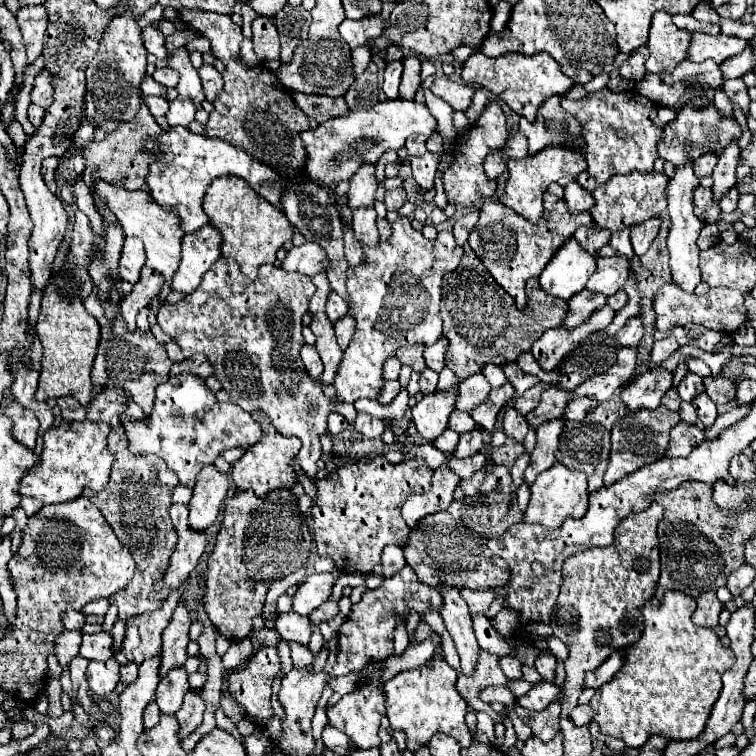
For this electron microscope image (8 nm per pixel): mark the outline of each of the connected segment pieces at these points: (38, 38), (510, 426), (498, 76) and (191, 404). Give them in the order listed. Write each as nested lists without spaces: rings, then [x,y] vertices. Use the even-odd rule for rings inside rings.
[[[28,5],[28,7],[20,7],[16,13],[22,37],[24,37],[24,45],[26,45],[26,53],[28,53],[28,65],[32,65],[40,53],[42,53],[42,45],[44,45],[44,33],[46,33],[46,9],[44,5]]]
[[[510,407],[504,413],[504,433],[508,437],[514,437],[516,441],[524,441],[526,433],[528,433],[528,421],[526,421],[526,417]]]
[[[476,51],[470,55],[468,61],[464,61],[462,79],[466,83],[478,83],[480,87],[486,87],[494,95],[498,95],[512,111],[526,117],[528,121],[536,117],[536,111],[544,99],[552,95],[564,95],[574,83],[560,71],[560,65],[552,57],[548,57],[548,53],[536,53],[532,57],[520,53],[508,53],[504,57],[492,59]]]
[[[182,373],[180,377],[170,377],[166,383],[156,387],[156,403],[152,415],[138,421],[124,421],[124,431],[128,437],[128,449],[136,455],[154,453],[166,461],[168,469],[178,475],[180,485],[194,487],[196,475],[204,465],[212,465],[214,459],[230,447],[248,449],[256,445],[262,437],[260,425],[234,403],[218,403],[214,393],[206,387],[204,379]]]

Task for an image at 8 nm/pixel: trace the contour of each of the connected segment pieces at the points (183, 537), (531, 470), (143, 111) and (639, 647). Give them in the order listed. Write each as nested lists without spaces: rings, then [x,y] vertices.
[[[174,503],[170,507],[170,517],[174,523],[174,529],[178,533],[176,549],[170,557],[170,567],[164,571],[160,579],[154,581],[154,589],[176,589],[198,565],[198,559],[204,553],[206,547],[206,535],[202,531],[194,531],[188,525],[188,505]]]
[[[556,419],[556,421],[544,421],[544,425],[540,425],[536,429],[536,435],[538,435],[538,443],[534,447],[534,451],[530,453],[530,465],[526,467],[526,473],[524,473],[524,479],[528,483],[534,483],[534,479],[550,469],[554,463],[556,463],[556,451],[558,451],[558,439],[560,439],[560,433],[564,429],[564,419]]]
[[[142,105],[138,115],[134,117],[132,123],[128,125],[122,125],[122,129],[114,131],[114,133],[106,133],[106,131],[96,131],[94,133],[94,139],[82,149],[82,155],[86,159],[86,169],[84,169],[84,181],[88,187],[92,187],[92,183],[96,179],[104,179],[108,183],[114,183],[114,185],[120,185],[128,191],[136,191],[136,189],[142,189],[142,191],[150,191],[148,185],[146,185],[146,177],[148,177],[148,169],[150,165],[158,159],[154,157],[157,155],[157,150],[147,152],[144,151],[144,141],[148,137],[158,137],[160,133],[164,133],[164,129],[156,123],[156,119],[150,115],[148,107]]]
[[[668,591],[662,599],[652,597],[644,605],[644,633],[640,641],[628,647],[624,667],[612,677],[612,681],[596,689],[596,695],[590,701],[590,707],[596,711],[594,721],[600,725],[600,733],[622,739],[627,747],[640,748],[652,735],[664,735],[670,741],[684,741],[696,739],[700,731],[704,731],[712,705],[720,695],[722,673],[732,667],[734,657],[730,649],[722,647],[718,635],[712,629],[704,629],[692,623],[694,609],[696,601],[676,591]]]

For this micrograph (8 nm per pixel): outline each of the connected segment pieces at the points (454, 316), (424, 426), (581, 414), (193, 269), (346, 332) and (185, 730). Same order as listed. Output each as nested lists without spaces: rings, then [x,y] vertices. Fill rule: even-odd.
[[[464,245],[464,255],[458,269],[444,275],[440,301],[444,335],[450,341],[445,365],[454,371],[458,379],[466,379],[476,371],[480,373],[486,363],[504,365],[516,361],[516,357],[522,351],[528,351],[546,329],[560,327],[564,323],[564,317],[568,315],[568,301],[560,301],[544,293],[538,277],[531,277],[527,281],[526,295],[525,307],[518,309],[512,297],[496,283],[488,269],[484,269],[484,263],[476,257],[476,253]]]
[[[458,387],[424,395],[412,409],[414,425],[426,441],[434,441],[448,427],[448,415],[456,405],[456,393]]]
[[[582,397],[582,399],[576,399],[576,401],[570,401],[570,405],[566,407],[564,411],[564,419],[576,419],[576,421],[582,421],[586,417],[588,411],[592,411],[594,407],[598,405],[598,401],[592,401],[590,397]]]
[[[212,225],[182,237],[182,259],[172,281],[172,291],[190,295],[202,281],[202,275],[220,257],[220,233]]]
[[[350,311],[346,313],[346,317],[342,321],[336,321],[334,331],[336,331],[336,337],[338,337],[338,345],[342,349],[348,347],[348,343],[352,339],[352,333],[354,333],[354,327],[356,327],[356,321],[354,321],[354,317],[352,317]]]
[[[188,691],[184,695],[184,703],[180,707],[180,711],[176,713],[176,719],[180,723],[180,737],[188,737],[194,729],[198,729],[202,725],[202,715],[204,715],[204,701],[200,697],[200,693],[196,691]]]

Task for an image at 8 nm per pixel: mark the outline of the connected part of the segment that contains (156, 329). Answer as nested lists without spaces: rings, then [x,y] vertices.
[[[150,311],[148,321],[150,321],[150,331],[152,331],[152,335],[156,337],[156,341],[160,341],[162,345],[168,345],[168,343],[170,343],[170,337],[160,329],[160,325],[158,325],[158,321],[156,321],[156,313],[154,313],[154,311]]]

